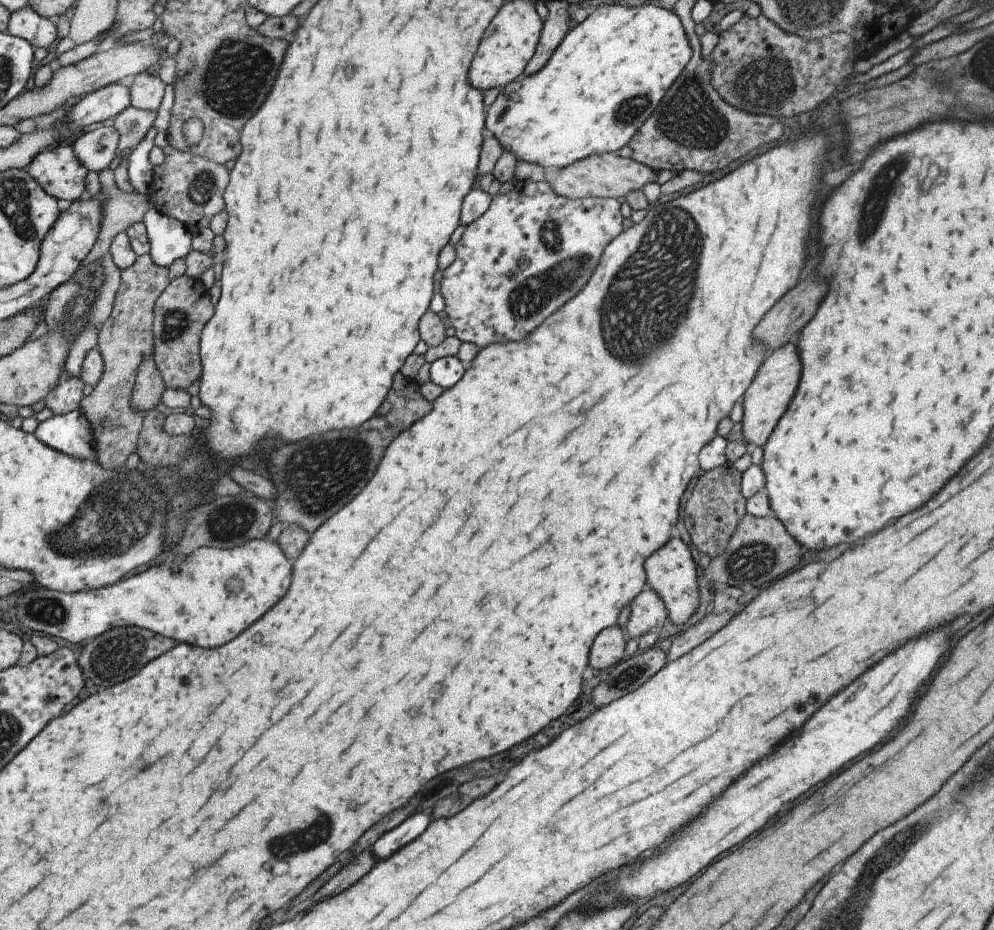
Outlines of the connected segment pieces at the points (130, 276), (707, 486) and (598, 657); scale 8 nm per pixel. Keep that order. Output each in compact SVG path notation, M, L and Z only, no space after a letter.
M149 254L136 257L136 261L127 268L118 272L120 285L114 296L114 305L111 314L99 328L96 346L102 358L102 373L88 396L83 396L78 408L89 421L94 442L96 462L104 469L116 469L123 465L127 456L136 450L136 442L142 427L142 411L135 411L130 406L130 394L138 366L149 354L152 356L154 338L152 333L153 309L156 298L169 284L168 267L156 265Z
M729 462L697 474L697 480L683 506L683 522L689 538L698 552L714 559L726 547L738 522L746 513L745 499L740 491L742 473L733 469Z
M617 624L607 627L591 644L589 650L589 666L600 673L623 660L626 636Z

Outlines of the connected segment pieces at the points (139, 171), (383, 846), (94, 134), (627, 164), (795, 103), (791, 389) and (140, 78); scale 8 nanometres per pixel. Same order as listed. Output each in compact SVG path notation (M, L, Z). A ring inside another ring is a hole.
M151 126L145 133L142 141L128 154L126 158L127 178L133 193L149 195L149 186L152 180L152 164L148 161L147 153L153 146L153 139L156 136L156 129Z
M413 814L411 818L407 818L405 822L401 822L397 828L389 830L387 834L383 834L373 846L371 846L371 854L375 856L375 860L385 860L389 858L395 850L403 848L407 842L415 840L429 824L429 816L427 814Z
M99 126L81 134L70 146L77 160L96 173L116 160L119 135L113 127Z
M612 152L598 153L563 167L550 185L559 196L570 199L584 199L585 197L616 199L631 191L639 191L647 182L655 182L657 173L631 158L618 156Z
M763 15L742 18L729 29L717 34L718 42L710 52L712 62L710 74L711 86L719 96L731 106L751 114L764 114L791 118L799 112L807 112L815 108L821 100L825 100L837 84L851 72L849 52L853 48L853 40L845 33L833 33L818 41L804 41L797 35L783 32L774 22Z
M791 340L786 345L776 348L765 357L763 364L759 366L753 382L749 384L747 390L741 398L742 403L742 436L741 439L748 447L761 447L765 444L771 431L775 428L781 414L785 412L789 400L795 394L797 380L799 380L799 360L797 360L797 351L795 341Z
M148 71L135 75L133 83L128 88L130 105L139 110L156 112L164 86L159 77L154 77Z

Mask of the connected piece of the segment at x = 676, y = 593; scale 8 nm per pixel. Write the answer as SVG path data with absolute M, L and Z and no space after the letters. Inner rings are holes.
M669 537L660 549L645 558L643 568L646 574L646 586L653 589L664 602L671 620L670 629L680 630L681 625L695 612L699 604L697 565L693 563L687 546L680 538Z

